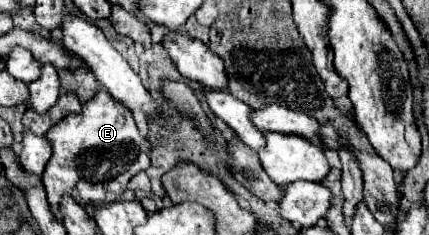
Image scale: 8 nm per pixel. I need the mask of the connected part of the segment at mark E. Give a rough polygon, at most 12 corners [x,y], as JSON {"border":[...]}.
{"border":[[106,89],[46,133],[22,167],[52,211],[100,169],[110,201],[150,167],[150,141]]}

